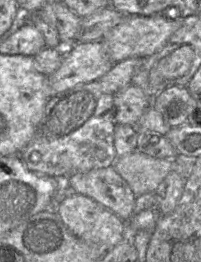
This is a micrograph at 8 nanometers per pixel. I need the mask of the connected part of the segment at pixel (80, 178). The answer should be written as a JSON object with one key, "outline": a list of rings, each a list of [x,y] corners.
{"outline":[[[113,166],[77,173],[67,179],[69,191],[87,196],[124,222],[133,214],[136,195]]]}

